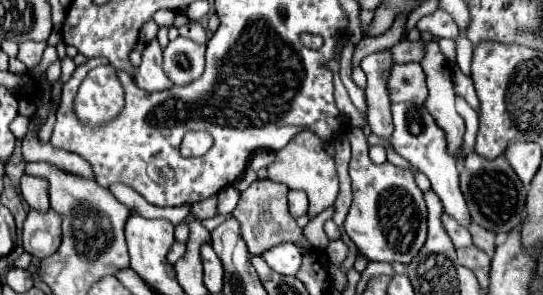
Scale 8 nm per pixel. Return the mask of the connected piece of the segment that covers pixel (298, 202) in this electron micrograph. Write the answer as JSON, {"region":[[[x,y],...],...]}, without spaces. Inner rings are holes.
{"region":[[[290,191],[288,193],[288,211],[294,219],[302,217],[308,211],[308,199],[302,191]]]}

